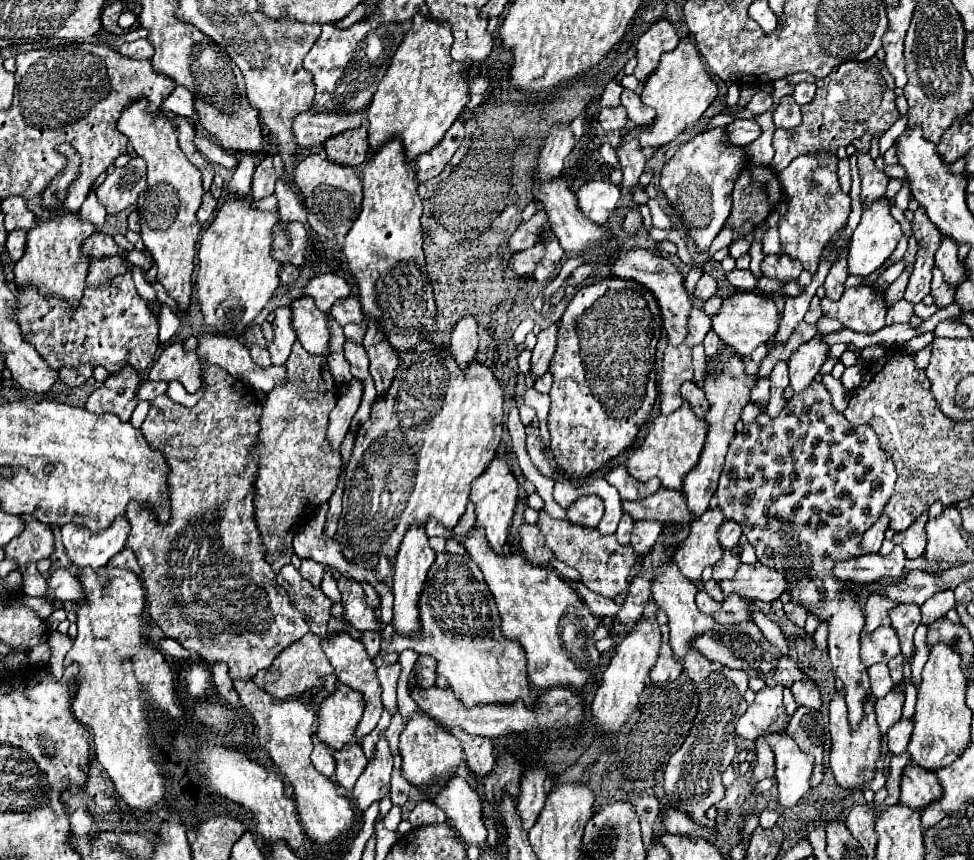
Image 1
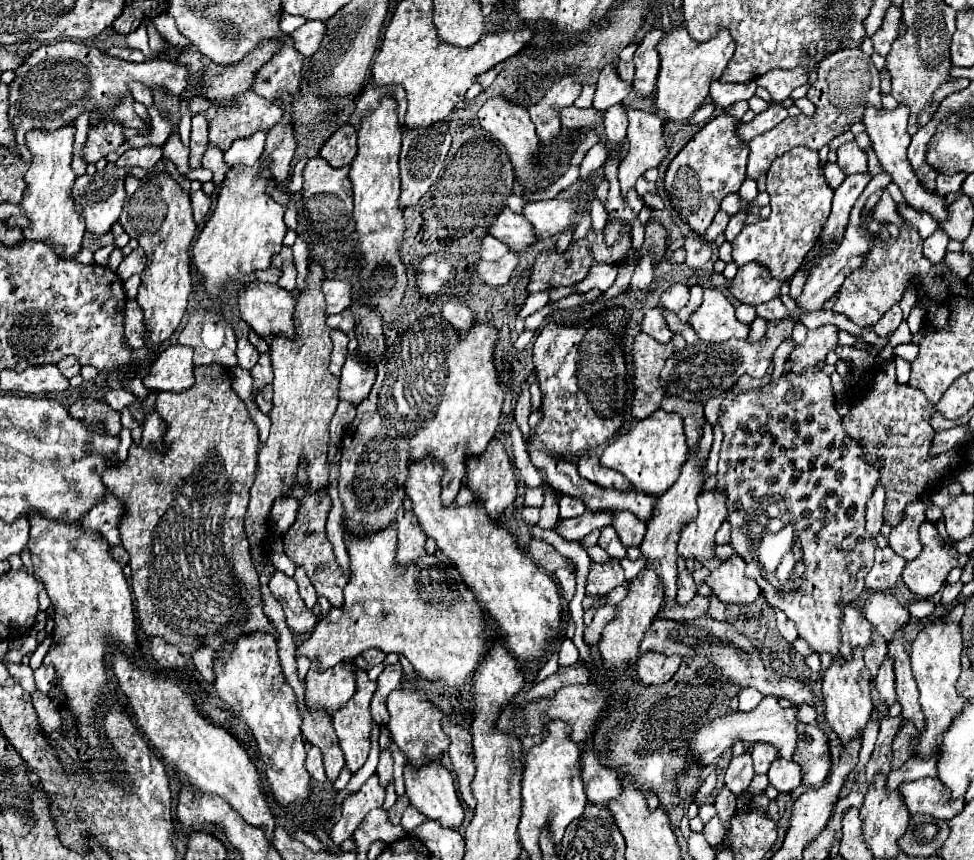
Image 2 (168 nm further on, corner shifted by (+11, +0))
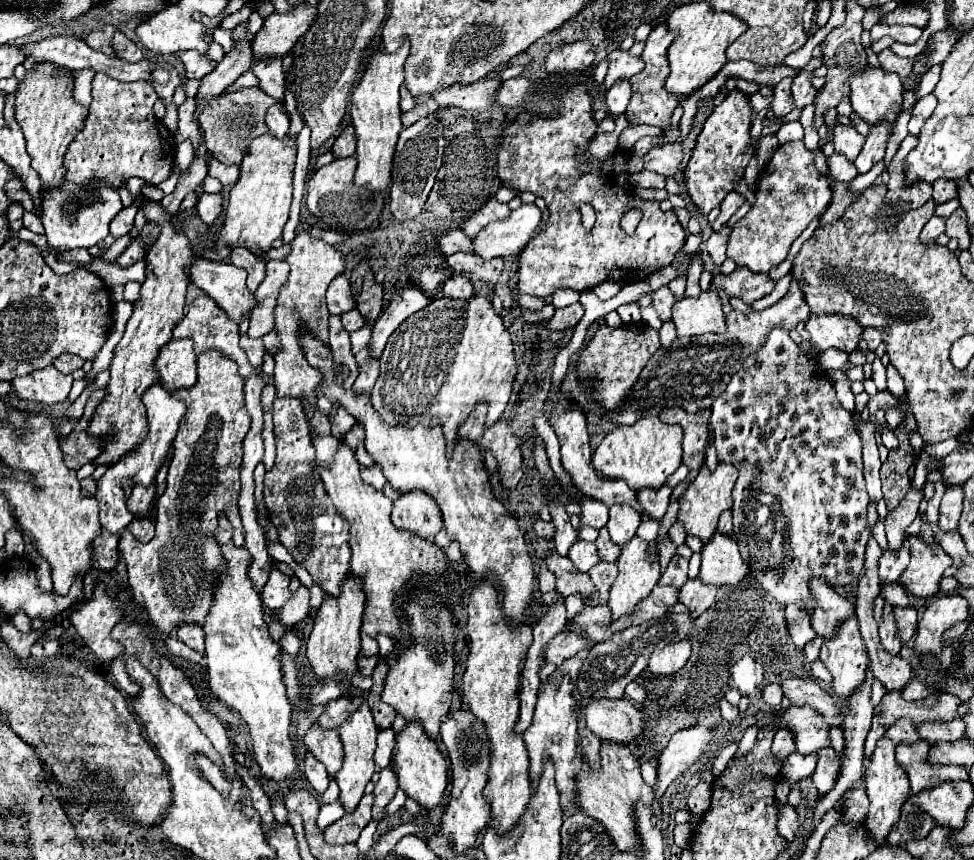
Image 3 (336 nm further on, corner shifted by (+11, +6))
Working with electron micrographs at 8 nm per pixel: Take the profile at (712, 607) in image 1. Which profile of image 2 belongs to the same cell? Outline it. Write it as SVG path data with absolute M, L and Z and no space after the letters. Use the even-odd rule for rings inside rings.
M688 570L678 574L678 604L688 604L696 594L696 584Z

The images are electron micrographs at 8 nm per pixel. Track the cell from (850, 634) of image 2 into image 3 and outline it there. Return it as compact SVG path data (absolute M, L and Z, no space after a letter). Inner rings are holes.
M816 578L812 586L814 586L814 596L818 598L818 606L810 616L812 628L820 638L830 640L836 636L838 626L842 622L856 616L856 606L848 598L840 596L834 588L826 586L826 582L822 582L820 578Z

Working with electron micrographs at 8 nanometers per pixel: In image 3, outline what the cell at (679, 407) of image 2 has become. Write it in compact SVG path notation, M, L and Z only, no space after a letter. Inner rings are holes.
M680 406L674 408L664 408L660 412L662 422L668 424L678 424L684 430L684 440L682 440L682 448L684 448L684 456L682 462L686 466L690 466L692 470L700 468L704 462L704 452L708 446L708 418L710 418L710 410L702 408L698 412L686 412Z

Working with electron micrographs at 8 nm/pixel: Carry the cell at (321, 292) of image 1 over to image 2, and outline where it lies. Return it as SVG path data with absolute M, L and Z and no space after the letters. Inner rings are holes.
M324 280L322 292L324 292L324 298L328 302L328 308L326 308L328 316L340 314L352 304L352 300L350 300L350 284L348 282Z

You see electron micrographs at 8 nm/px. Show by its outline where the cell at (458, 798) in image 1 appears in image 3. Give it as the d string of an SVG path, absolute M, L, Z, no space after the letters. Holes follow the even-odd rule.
M404 726L404 730L396 736L396 750L392 764L398 778L398 786L410 798L414 798L424 810L432 810L442 804L448 786L448 762L444 754L438 750L436 742L426 738L426 734L422 734L422 726Z

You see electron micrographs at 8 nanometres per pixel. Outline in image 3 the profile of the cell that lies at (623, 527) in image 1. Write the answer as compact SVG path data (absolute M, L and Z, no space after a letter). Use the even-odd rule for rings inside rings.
M606 526L600 530L600 536L598 536L598 540L596 540L596 546L598 546L598 556L600 556L600 560L606 560L606 562L616 562L616 560L618 560L620 546L610 540Z

